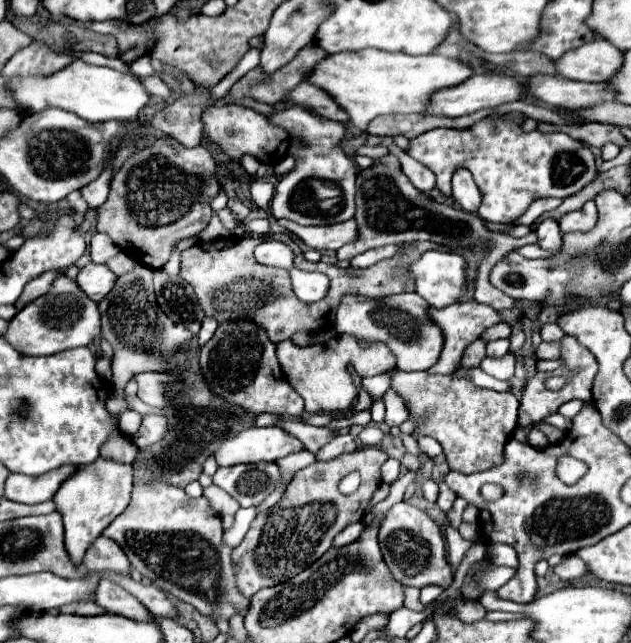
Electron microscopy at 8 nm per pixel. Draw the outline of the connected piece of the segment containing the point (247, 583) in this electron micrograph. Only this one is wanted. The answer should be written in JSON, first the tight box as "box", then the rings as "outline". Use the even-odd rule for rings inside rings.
{"box":[231,447,387,597],"outline":[[[367,447],[355,453],[341,453],[331,461],[313,463],[297,471],[281,501],[273,509],[261,511],[255,517],[245,539],[231,553],[235,581],[241,595],[253,597],[263,587],[289,581],[293,575],[305,571],[309,563],[315,563],[323,551],[331,547],[331,541],[337,533],[341,533],[347,525],[361,521],[365,515],[365,505],[369,505],[373,493],[381,485],[381,465],[385,461],[387,455],[381,449]],[[353,471],[361,475],[361,485],[355,493],[343,495],[337,485]]]}

